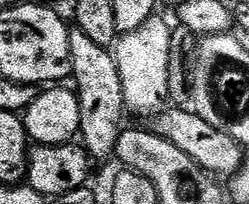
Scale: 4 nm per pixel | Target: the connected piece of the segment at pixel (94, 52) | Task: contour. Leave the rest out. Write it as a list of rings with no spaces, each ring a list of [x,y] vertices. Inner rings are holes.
[[[75,29],[69,30],[71,78],[76,79],[74,90],[80,110],[79,142],[93,160],[104,159],[116,150],[116,141],[120,136],[122,124],[120,117],[126,113],[122,81],[118,77],[118,65],[115,54],[109,48],[95,44],[86,37],[86,33]]]

